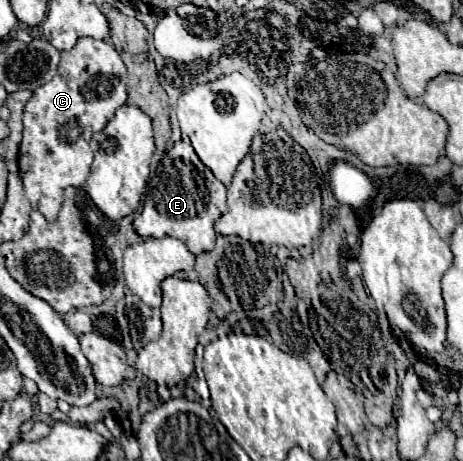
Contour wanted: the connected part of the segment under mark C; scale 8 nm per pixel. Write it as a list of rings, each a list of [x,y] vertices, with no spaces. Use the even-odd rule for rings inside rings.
[[[82,38],[78,42],[80,44],[76,44],[70,52],[62,52],[56,76],[48,84],[36,88],[24,108],[24,138],[18,154],[20,178],[24,182],[26,198],[30,200],[32,208],[40,210],[48,222],[54,222],[58,216],[58,210],[64,200],[64,188],[78,188],[88,178],[92,164],[92,150],[88,142],[94,132],[106,126],[106,122],[114,116],[116,108],[120,108],[128,96],[128,72],[116,48],[112,44],[106,44],[104,40],[94,38]]]

